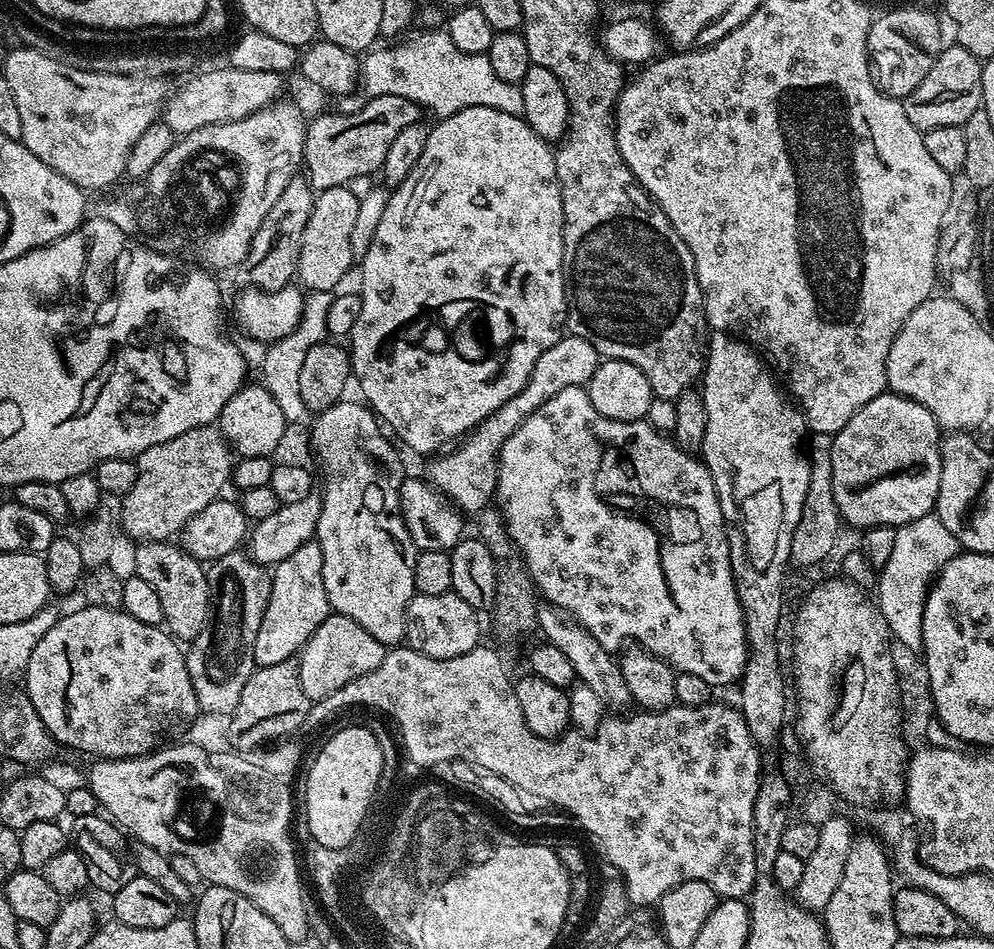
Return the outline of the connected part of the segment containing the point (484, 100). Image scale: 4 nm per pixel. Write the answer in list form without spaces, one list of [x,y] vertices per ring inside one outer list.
[[[428,30],[418,38],[369,51],[361,63],[360,84],[367,97],[406,98],[444,119],[470,106],[488,106],[506,114],[523,116],[525,106],[519,85],[502,82],[486,54],[462,52],[446,30]]]

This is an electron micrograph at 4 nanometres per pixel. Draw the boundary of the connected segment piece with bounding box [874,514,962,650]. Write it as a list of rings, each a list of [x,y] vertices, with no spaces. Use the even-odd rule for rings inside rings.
[[[929,514],[921,520],[901,524],[896,528],[894,554],[890,554],[890,562],[886,562],[886,566],[879,569],[878,591],[874,600],[882,618],[886,618],[891,639],[897,645],[905,644],[908,648],[923,649],[922,614],[928,589],[932,587],[936,573],[941,572],[948,562],[960,555],[961,551],[960,541],[940,521],[939,515]]]

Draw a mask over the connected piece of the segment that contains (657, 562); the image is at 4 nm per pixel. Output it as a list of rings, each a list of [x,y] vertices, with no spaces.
[[[570,386],[566,390],[558,390],[558,394],[554,394],[554,398],[550,398],[550,402],[546,402],[542,406],[538,406],[538,410],[534,410],[534,414],[530,414],[522,422],[522,426],[518,426],[518,430],[514,430],[514,434],[510,434],[510,438],[506,438],[506,442],[500,447],[500,469],[498,470],[498,482],[496,483],[495,503],[498,505],[500,513],[504,516],[504,525],[508,527],[510,538],[518,546],[518,550],[522,554],[522,558],[528,567],[528,574],[532,579],[533,585],[541,597],[544,596],[549,605],[560,609],[561,612],[572,617],[577,624],[581,624],[590,634],[594,634],[594,638],[598,638],[600,645],[607,652],[613,654],[619,653],[629,642],[635,642],[639,647],[645,648],[650,654],[654,654],[658,658],[662,658],[671,668],[675,668],[677,673],[685,672],[686,674],[698,674],[698,678],[704,679],[708,684],[719,686],[719,684],[735,685],[739,681],[740,675],[744,673],[744,667],[748,661],[748,639],[746,638],[746,626],[744,625],[744,608],[740,605],[738,590],[736,589],[736,579],[732,573],[730,566],[730,550],[728,549],[728,530],[724,527],[724,515],[720,509],[718,502],[718,494],[716,487],[712,481],[712,476],[708,473],[708,467],[704,465],[703,459],[697,458],[695,455],[689,454],[676,445],[675,440],[665,438],[656,429],[651,428],[644,420],[631,420],[630,422],[622,422],[621,420],[611,420],[602,414],[598,414],[598,410],[594,410],[594,406],[588,397],[588,389],[584,386]]]

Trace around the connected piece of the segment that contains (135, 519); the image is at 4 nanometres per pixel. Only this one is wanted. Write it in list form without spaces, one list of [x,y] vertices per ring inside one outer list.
[[[205,426],[186,430],[186,434],[178,434],[178,438],[170,438],[170,442],[158,442],[158,446],[150,446],[138,457],[138,471],[134,486],[120,501],[120,526],[123,535],[128,535],[132,542],[145,540],[168,540],[175,534],[183,533],[184,528],[210,502],[221,495],[220,492],[234,472],[234,453],[227,440],[224,439],[219,427]]]

